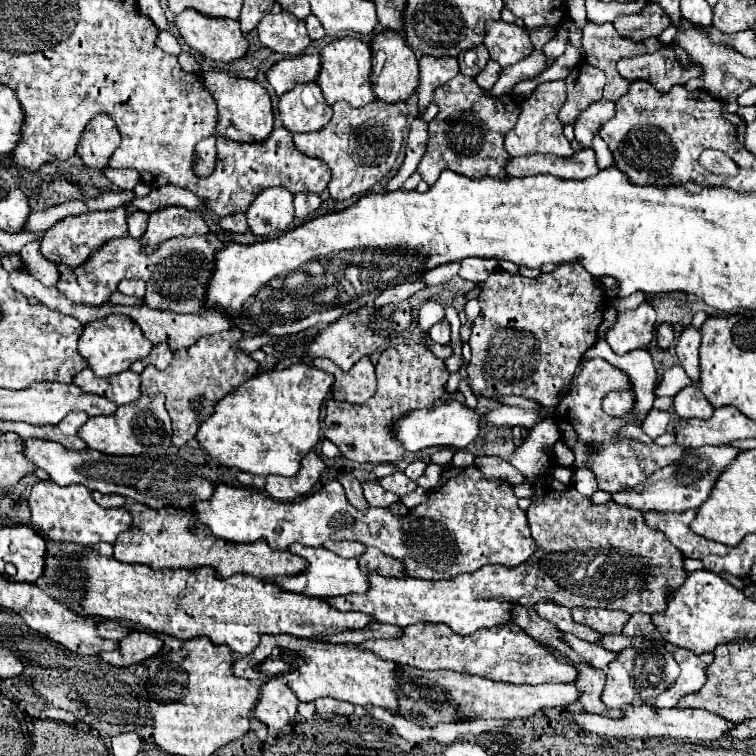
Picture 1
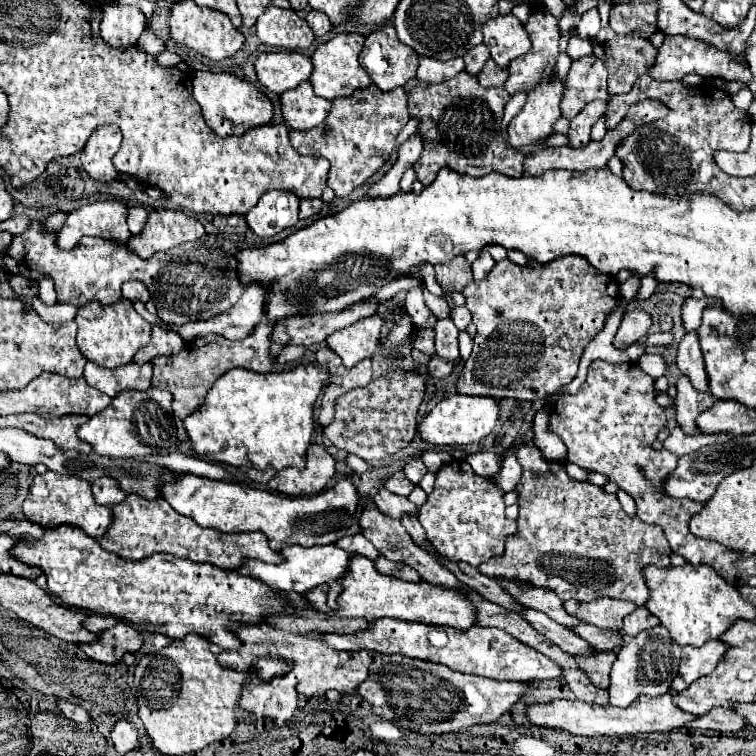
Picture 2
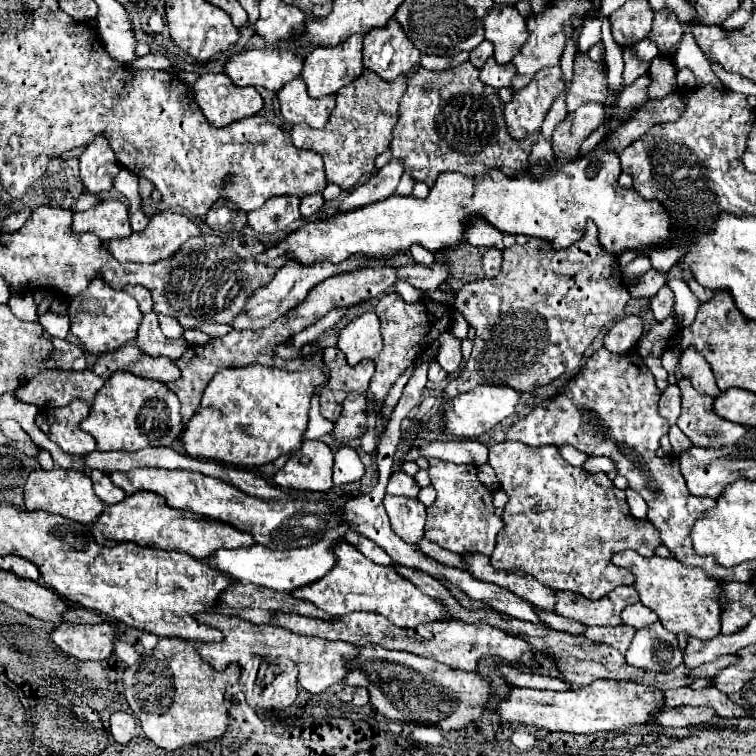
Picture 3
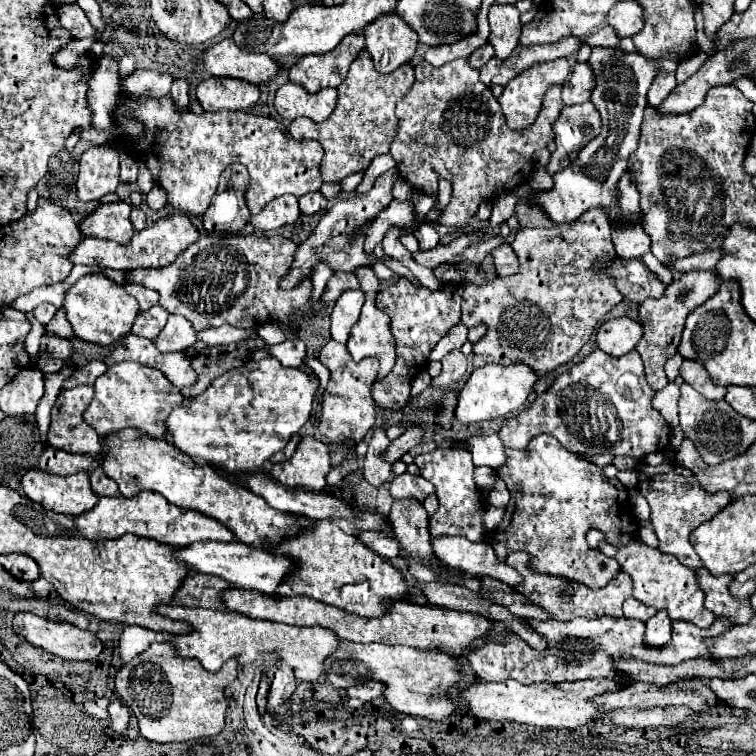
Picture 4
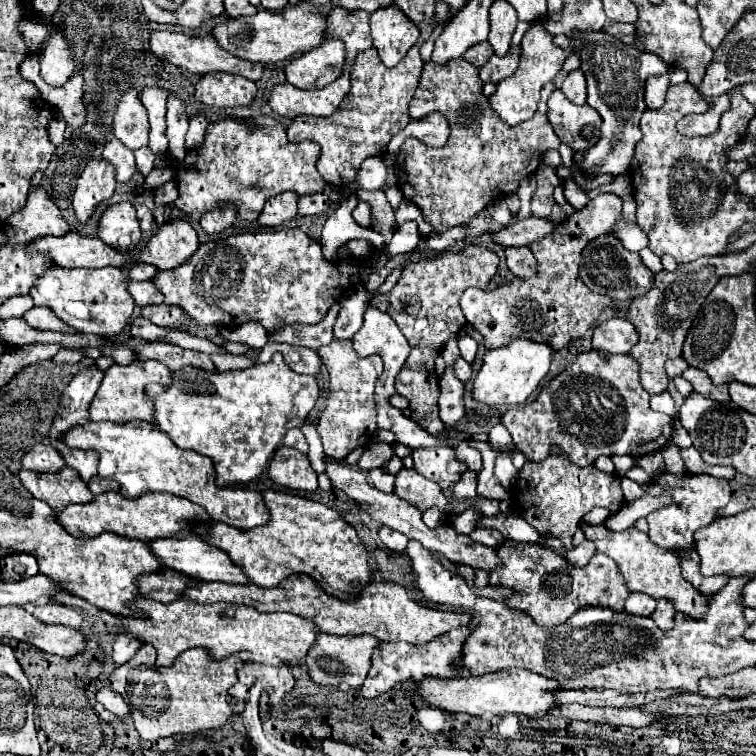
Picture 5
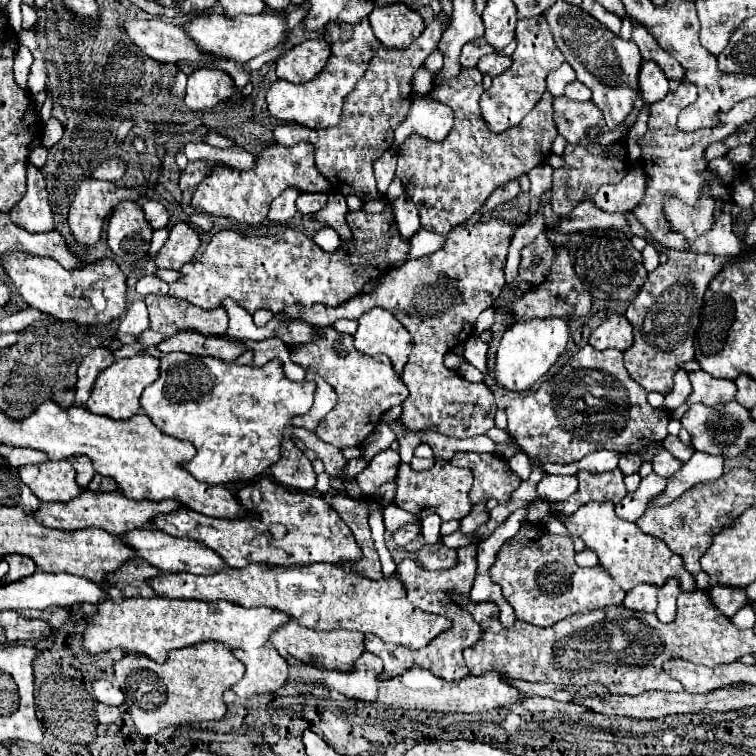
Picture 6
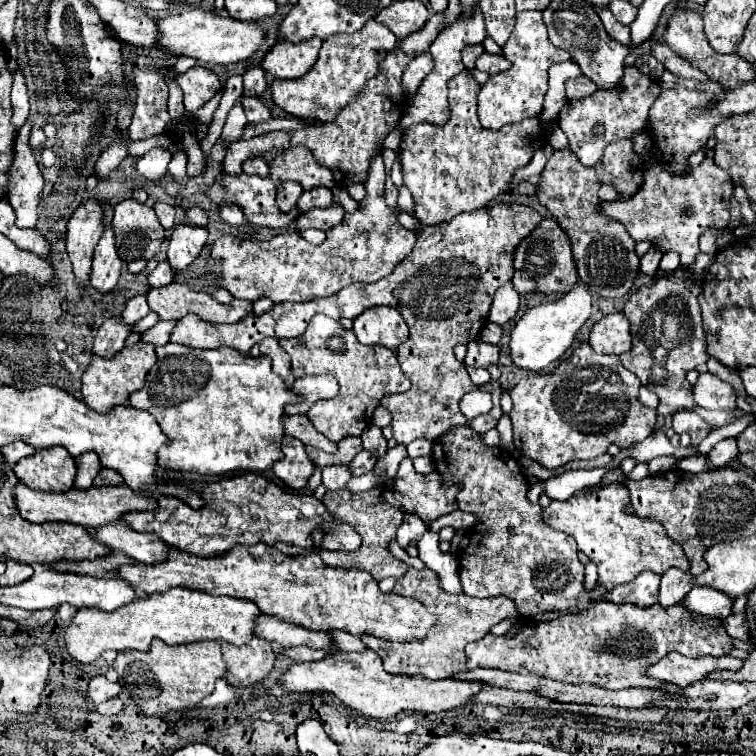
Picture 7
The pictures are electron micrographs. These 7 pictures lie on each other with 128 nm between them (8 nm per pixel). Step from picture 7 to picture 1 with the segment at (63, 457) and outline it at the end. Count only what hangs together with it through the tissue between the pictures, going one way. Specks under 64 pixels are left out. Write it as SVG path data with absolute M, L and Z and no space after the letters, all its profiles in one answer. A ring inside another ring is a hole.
M38 480L32 486L28 506L32 512L32 524L42 530L44 536L58 542L76 542L82 546L94 546L98 542L114 544L122 530L132 526L132 516L126 508L104 510L92 500L92 494L82 484L58 486L54 480Z

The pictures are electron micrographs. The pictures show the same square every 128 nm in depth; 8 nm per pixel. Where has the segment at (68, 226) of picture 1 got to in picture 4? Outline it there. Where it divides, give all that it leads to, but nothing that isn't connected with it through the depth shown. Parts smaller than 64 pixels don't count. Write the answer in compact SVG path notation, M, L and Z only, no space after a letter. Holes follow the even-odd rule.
M128 202L102 204L80 224L80 230L84 236L90 236L90 238L128 244L134 234L134 228L130 222L130 210L132 206Z

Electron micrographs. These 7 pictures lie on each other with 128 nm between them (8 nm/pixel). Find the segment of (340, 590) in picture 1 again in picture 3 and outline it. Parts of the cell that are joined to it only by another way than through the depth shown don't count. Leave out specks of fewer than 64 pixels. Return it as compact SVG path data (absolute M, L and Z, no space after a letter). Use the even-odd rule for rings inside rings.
M341 525L338 530L330 530L326 532L326 538L308 546L308 548L294 548L294 550L268 550L260 544L254 544L252 548L236 548L236 550L226 550L226 548L218 548L210 560L214 560L216 570L228 574L230 578L238 580L238 582L252 582L256 586L264 586L270 590L278 590L278 592L292 592L294 588L300 588L304 584L312 584L316 580L320 580L320 576L324 576L324 572L328 572L334 564L334 556L332 556L332 544L336 544L336 538L340 540L349 528Z

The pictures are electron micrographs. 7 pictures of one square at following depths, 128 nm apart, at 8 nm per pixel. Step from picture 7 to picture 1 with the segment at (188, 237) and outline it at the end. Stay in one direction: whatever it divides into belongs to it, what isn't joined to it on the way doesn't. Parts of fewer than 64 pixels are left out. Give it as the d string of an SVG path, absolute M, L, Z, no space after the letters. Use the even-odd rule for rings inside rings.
M168 206L164 210L150 212L148 228L140 238L140 242L148 246L158 246L164 240L170 240L176 236L196 236L196 234L202 236L206 232L208 232L208 226L198 212L186 210L182 206Z

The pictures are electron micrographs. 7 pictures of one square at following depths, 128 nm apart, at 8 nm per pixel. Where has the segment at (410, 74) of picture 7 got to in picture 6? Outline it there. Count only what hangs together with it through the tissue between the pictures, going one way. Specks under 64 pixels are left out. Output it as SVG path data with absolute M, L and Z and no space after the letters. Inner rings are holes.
M434 50L434 52L426 58L426 62L422 64L422 68L428 70L428 72L432 72L432 74L436 74L436 72L442 68L442 52L440 52L440 50Z

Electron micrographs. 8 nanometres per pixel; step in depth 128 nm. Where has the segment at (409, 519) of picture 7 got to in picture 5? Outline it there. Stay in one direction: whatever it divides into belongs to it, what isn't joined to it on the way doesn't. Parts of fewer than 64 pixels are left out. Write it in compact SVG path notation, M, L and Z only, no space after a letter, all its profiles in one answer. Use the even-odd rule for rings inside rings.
M382 526L380 528L380 540L384 542L384 546L388 550L394 550L394 552L404 552L406 546L408 546L408 538L388 526Z

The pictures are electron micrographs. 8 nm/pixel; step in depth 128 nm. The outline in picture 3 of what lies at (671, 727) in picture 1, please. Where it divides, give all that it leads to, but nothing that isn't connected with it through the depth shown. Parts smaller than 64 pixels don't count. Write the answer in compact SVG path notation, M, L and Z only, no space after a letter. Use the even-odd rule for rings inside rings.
M594 680L588 686L568 692L534 690L510 686L508 694L498 704L498 714L504 722L522 722L546 730L562 730L570 734L592 734L622 730L630 724L650 722L662 708L662 692L628 680Z

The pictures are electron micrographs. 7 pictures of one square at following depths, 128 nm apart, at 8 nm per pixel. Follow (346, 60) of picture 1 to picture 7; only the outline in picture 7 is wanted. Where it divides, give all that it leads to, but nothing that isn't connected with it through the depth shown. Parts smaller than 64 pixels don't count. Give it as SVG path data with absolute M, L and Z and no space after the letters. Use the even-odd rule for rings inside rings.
M316 38L304 40L300 44L288 44L288 42L274 44L266 52L262 60L262 68L274 78L300 78L316 62L320 46L322 40Z

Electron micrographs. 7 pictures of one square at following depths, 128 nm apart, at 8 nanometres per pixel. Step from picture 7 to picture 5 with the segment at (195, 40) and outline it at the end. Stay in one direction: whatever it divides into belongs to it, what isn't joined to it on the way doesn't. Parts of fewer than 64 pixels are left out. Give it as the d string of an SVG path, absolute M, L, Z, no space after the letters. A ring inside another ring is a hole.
M288 6L282 12L260 10L254 16L242 18L226 18L212 28L212 38L224 48L228 54L262 64L278 64L282 60L290 60L314 46L324 42L324 24L326 16L320 16L306 6Z

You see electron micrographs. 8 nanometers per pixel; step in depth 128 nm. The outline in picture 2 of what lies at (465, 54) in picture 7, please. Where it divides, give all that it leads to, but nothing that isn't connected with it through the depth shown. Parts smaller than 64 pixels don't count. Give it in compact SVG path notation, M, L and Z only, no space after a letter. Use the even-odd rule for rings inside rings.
M478 44L476 48L472 48L470 52L466 52L464 62L466 62L466 72L478 74L482 70L482 66L486 64L486 60L490 58L490 50L486 44Z

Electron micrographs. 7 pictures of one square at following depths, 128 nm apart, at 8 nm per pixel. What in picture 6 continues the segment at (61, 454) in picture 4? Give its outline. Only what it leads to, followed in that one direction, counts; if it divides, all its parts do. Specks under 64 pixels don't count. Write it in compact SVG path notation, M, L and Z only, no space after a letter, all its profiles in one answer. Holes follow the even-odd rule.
M12 448L10 454L8 454L8 460L14 468L20 468L24 464L40 464L40 462L46 462L48 458L38 452L38 450L30 450L30 448Z

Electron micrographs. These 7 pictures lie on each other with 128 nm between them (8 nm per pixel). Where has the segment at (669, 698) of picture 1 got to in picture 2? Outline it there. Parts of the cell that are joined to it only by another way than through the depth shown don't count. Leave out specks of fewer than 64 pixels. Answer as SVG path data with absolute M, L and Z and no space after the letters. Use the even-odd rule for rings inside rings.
M710 640L710 642L702 644L700 648L684 646L682 648L682 660L680 660L680 672L678 672L678 676L670 688L676 692L682 692L696 678L710 674L726 650L728 650L728 644L722 640Z

